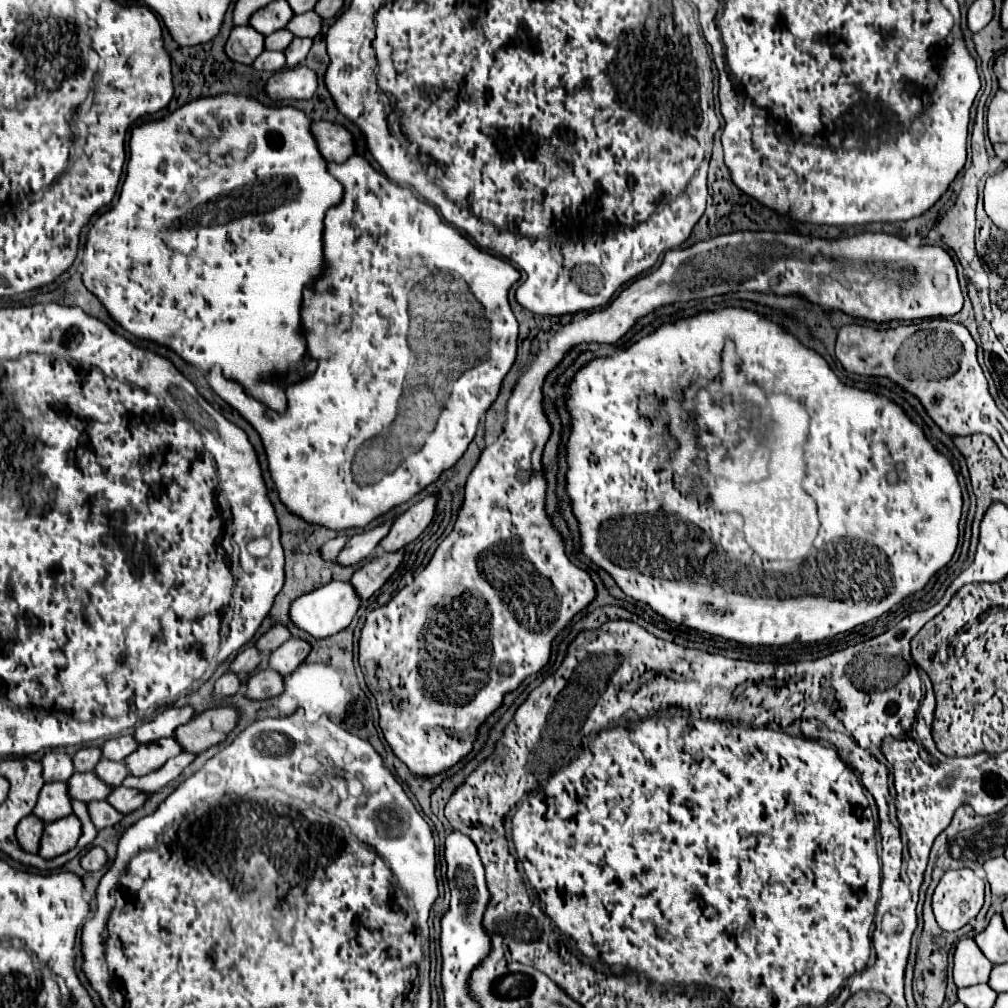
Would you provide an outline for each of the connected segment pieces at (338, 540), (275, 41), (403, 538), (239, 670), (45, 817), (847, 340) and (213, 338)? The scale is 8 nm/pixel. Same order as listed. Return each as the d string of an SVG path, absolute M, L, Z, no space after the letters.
M335 537L335 539L331 539L331 541L327 541L319 551L321 551L321 557L325 559L325 561L331 561L331 559L335 559L337 555L339 555L339 551L343 549L343 545L345 545L345 541L347 541L347 537Z
M287 29L275 31L275 33L265 37L265 49L269 49L269 51L283 51L291 43L291 39L293 39L293 35Z
M425 497L423 501L419 501L417 505L413 505L411 509L407 509L393 525L391 531L387 533L385 539L381 539L379 547L383 551L399 551L403 547L407 547L409 543L413 543L423 529L429 525L429 521L433 519L435 513L435 503L437 497Z
M245 647L241 653L237 653L237 657L231 661L229 671L237 673L237 675L247 675L251 671L255 671L255 667L259 665L259 651L253 647Z
M45 783L41 793L39 793L39 801L33 809L33 815L39 817L43 823L53 823L61 817L71 815L71 797L67 793L67 783Z
M931 319L887 331L845 325L839 331L835 355L845 371L865 377L887 377L903 391L915 395L933 423L949 437L973 435L977 425L985 425L991 413L999 413L989 395L988 380L977 363L977 343L961 323Z
M229 93L191 101L161 121L151 121L135 127L131 131L131 143L129 143L131 155L129 155L127 177L119 201L109 211L99 215L95 225L89 229L85 257L83 257L85 287L91 289L101 299L101 303L107 307L111 317L119 321L123 329L127 329L139 339L151 339L151 341L159 341L161 345L167 345L191 365L201 367L205 373L211 367L221 367L225 377L239 381L251 397L261 399L267 407L275 411L279 409L285 411L285 393L279 383L261 381L261 379L269 379L275 377L277 373L285 373L287 377L291 377L291 381L297 381L299 377L315 369L315 361L307 357L305 337L299 331L301 295L303 295L303 287L305 285L313 287L313 281L325 269L323 219L325 219L325 211L337 205L343 197L341 183L327 175L327 163L319 155L317 143L309 127L311 121L303 111L297 111L293 107L265 107L253 97L229 95Z

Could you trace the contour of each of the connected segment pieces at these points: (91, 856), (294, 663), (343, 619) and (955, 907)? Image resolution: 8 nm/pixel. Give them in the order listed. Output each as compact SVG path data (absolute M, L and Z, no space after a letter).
M91 847L83 857L81 857L81 867L85 871L99 871L107 861L107 855L101 847Z
M289 639L279 649L275 649L269 657L269 669L277 671L279 675L293 673L309 655L309 643L305 639Z
M331 581L311 593L297 597L289 607L289 619L297 629L309 633L311 637L325 639L325 637L331 637L331 635L339 633L341 629L345 629L351 623L351 619L355 617L359 605L361 605L361 601L359 601L355 589L351 587L351 583Z
M971 869L947 871L935 893L933 913L943 931L957 931L967 925L983 907L985 883Z

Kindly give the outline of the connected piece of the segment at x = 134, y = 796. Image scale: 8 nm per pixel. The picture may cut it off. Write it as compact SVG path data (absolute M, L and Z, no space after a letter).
M115 787L109 797L107 797L107 803L111 807L115 807L119 813L127 815L135 809L139 809L147 799L147 793L143 791L137 791L137 789L127 789L127 787Z

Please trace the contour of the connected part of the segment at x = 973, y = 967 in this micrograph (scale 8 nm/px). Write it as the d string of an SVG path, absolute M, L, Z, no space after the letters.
M963 937L953 953L953 983L957 987L971 987L989 979L993 963L983 957L975 939Z

